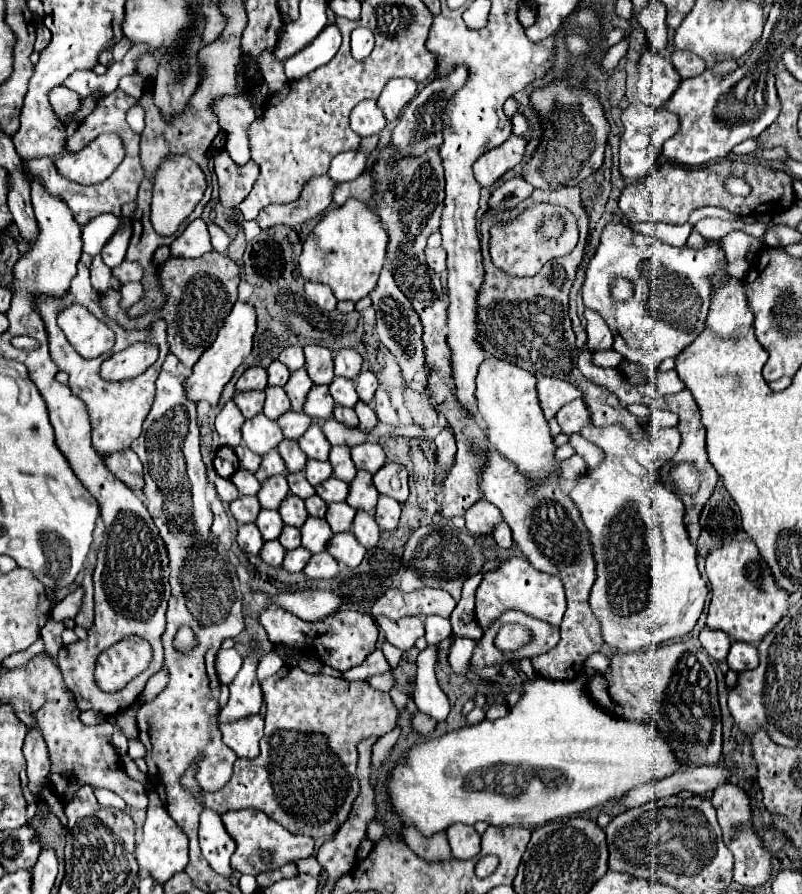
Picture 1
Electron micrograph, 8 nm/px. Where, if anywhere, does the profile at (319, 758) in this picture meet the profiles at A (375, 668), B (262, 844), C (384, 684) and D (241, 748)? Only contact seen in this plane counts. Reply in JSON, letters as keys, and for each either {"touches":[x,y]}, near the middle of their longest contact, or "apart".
{"A":{"touches":[352,680]},"B":{"touches":[270,818]},"C":{"touches":[375,688]},"D":{"touches":[259,744]}}

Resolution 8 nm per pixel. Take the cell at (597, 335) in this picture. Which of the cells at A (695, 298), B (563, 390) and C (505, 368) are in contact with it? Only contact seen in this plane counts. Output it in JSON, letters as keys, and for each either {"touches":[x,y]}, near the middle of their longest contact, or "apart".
{"A":{"touches":[604,320]},"B":"apart","C":"apart"}

